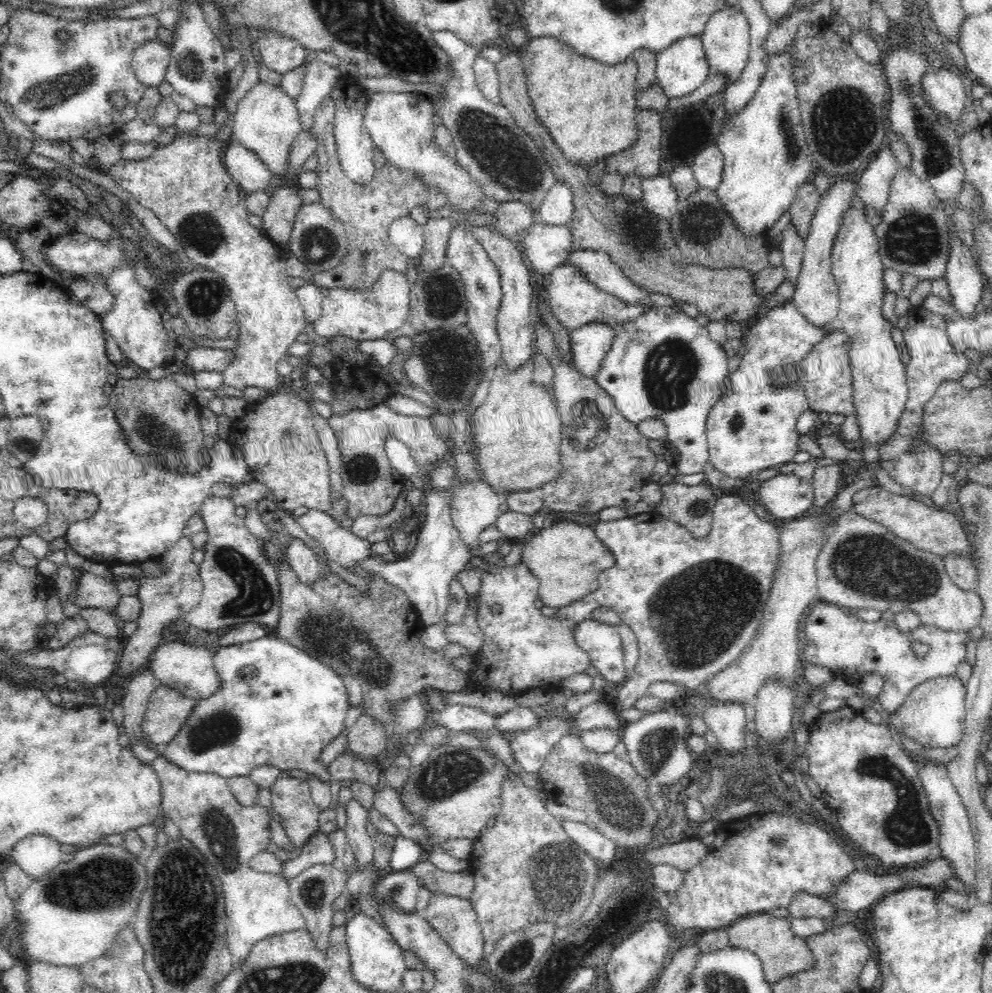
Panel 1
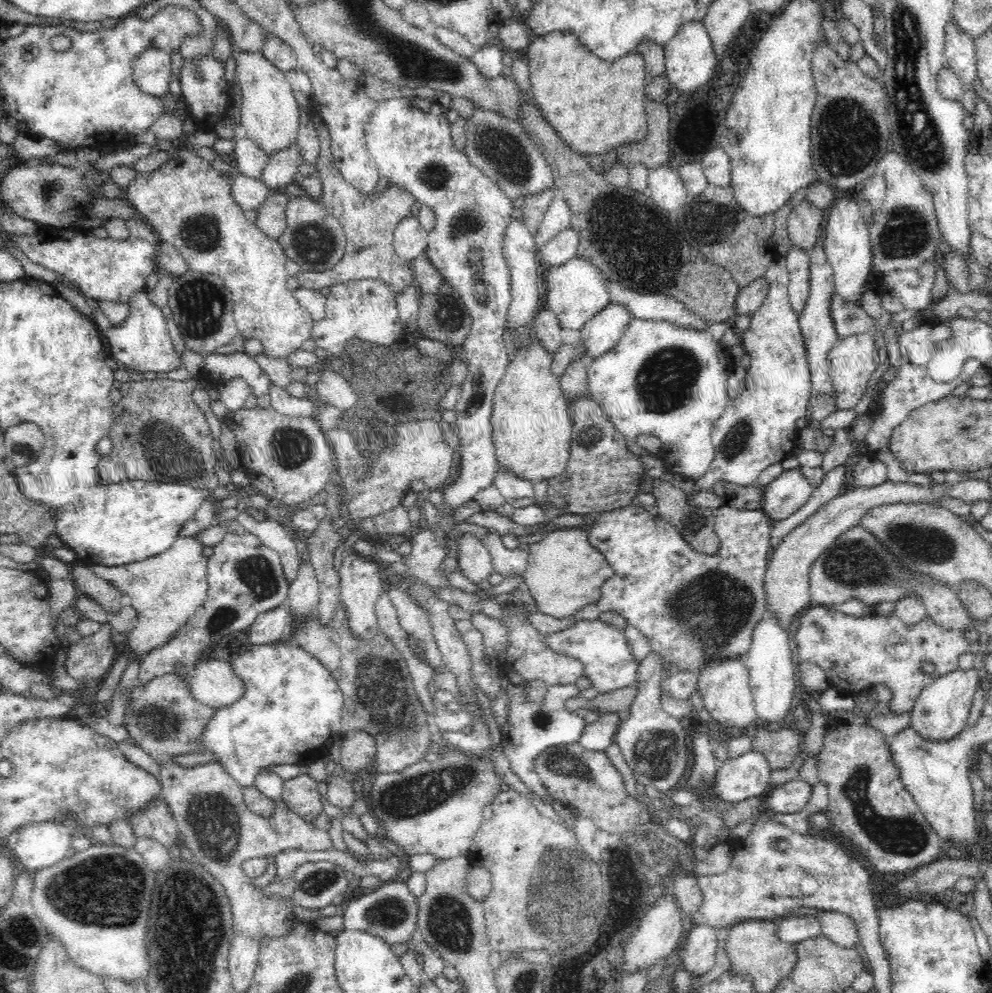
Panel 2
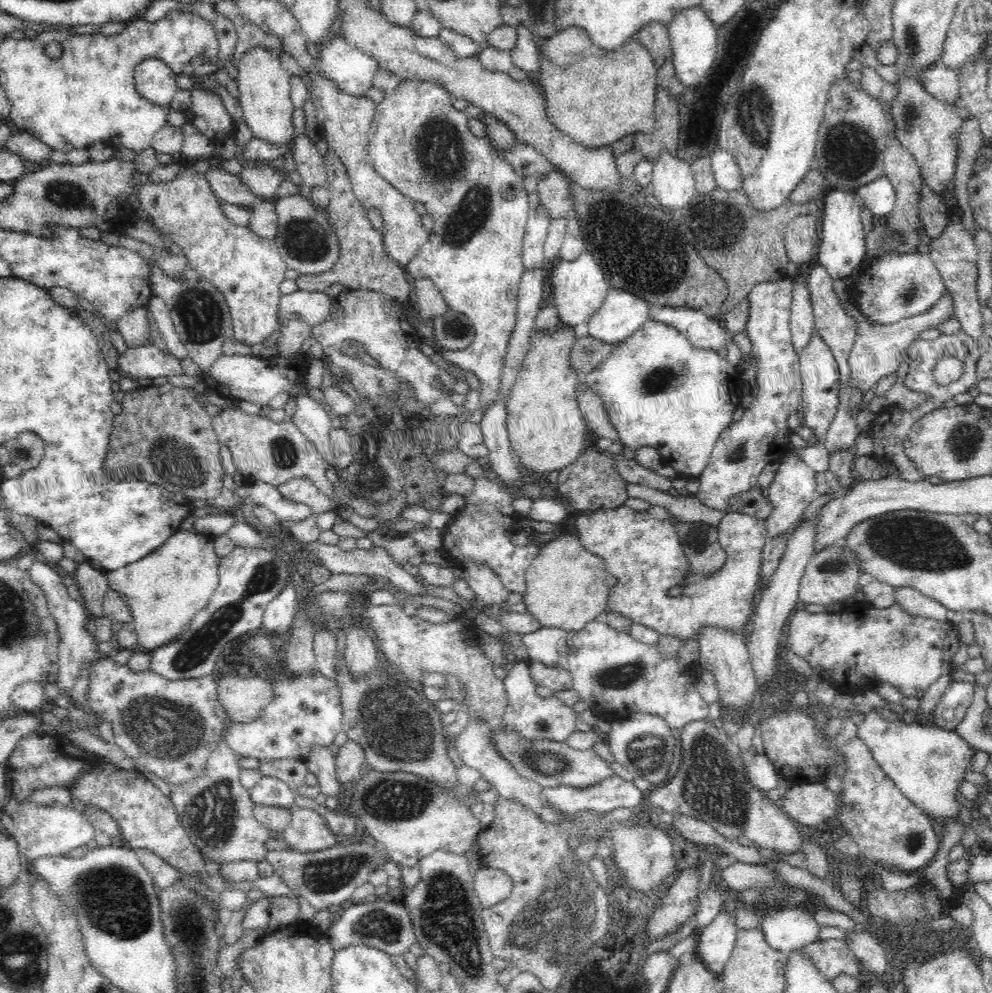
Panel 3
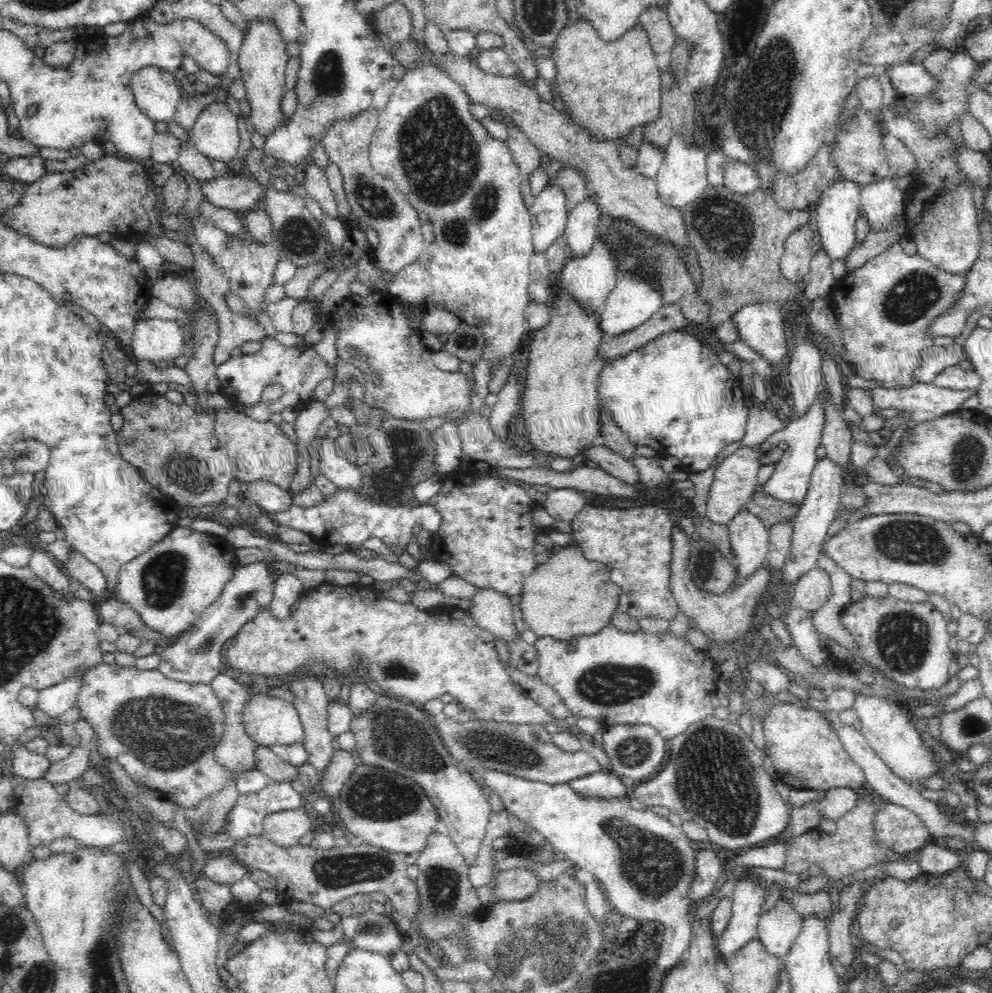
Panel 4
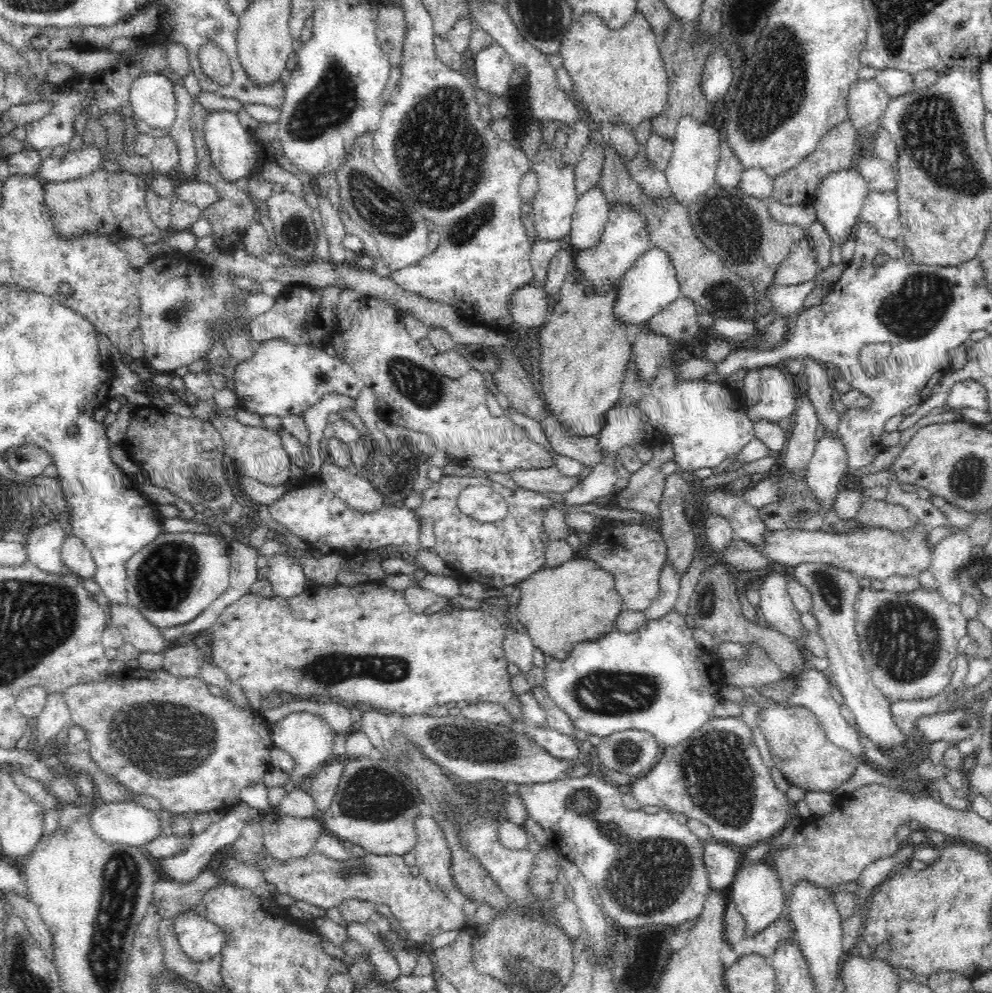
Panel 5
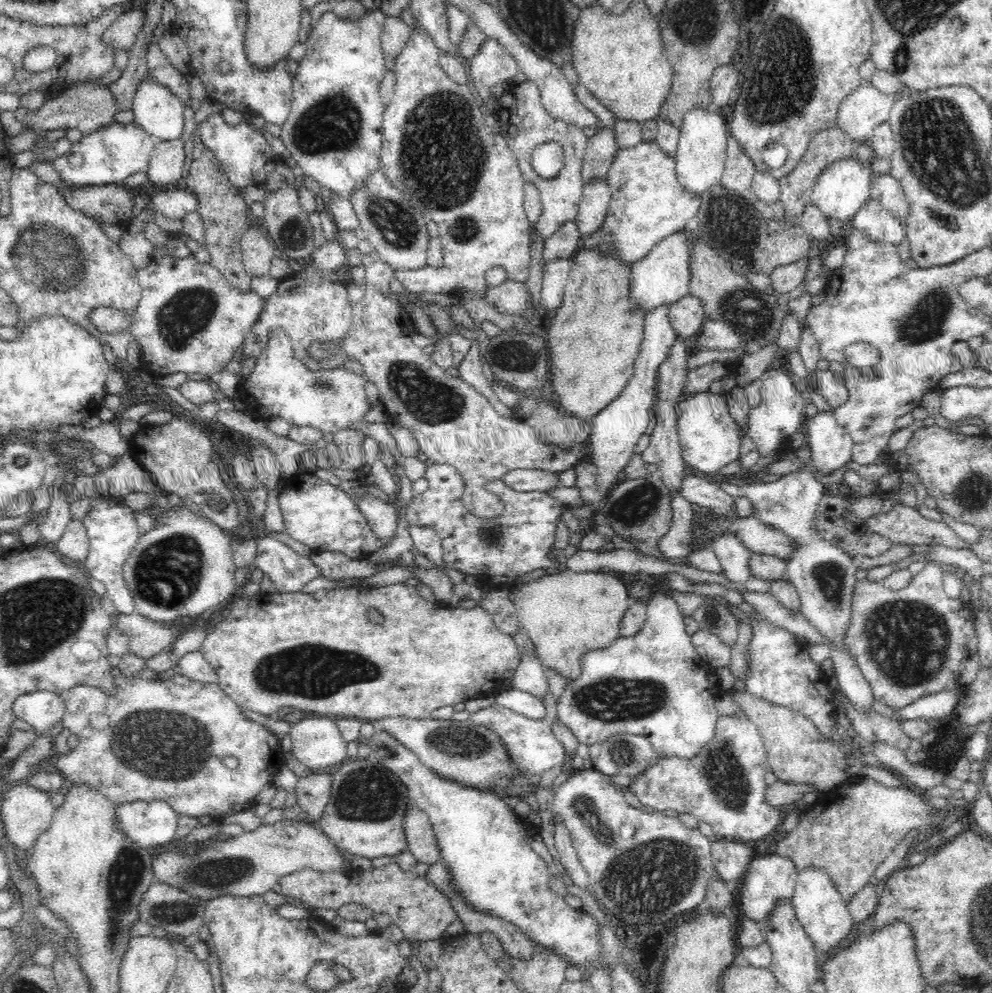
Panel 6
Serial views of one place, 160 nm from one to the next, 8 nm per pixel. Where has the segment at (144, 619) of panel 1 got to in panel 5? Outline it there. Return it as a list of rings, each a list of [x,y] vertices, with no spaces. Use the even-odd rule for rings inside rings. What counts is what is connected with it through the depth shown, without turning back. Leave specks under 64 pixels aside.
[[[162,532],[126,563],[127,604],[138,609],[158,628],[186,624],[204,612],[228,588],[230,567],[228,540],[219,534]]]

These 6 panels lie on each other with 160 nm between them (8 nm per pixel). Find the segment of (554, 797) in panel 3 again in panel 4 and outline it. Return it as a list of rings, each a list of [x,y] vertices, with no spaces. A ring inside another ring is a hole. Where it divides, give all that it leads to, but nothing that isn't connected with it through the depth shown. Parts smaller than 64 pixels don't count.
[[[602,771],[594,772],[590,776],[572,780],[570,786],[582,797],[602,797],[602,798],[622,798],[629,797],[632,789],[626,788],[617,776],[603,773]]]

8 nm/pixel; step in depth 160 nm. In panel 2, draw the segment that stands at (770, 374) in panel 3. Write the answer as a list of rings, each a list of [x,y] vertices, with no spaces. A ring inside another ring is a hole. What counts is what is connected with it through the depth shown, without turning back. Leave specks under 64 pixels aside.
[[[778,254],[763,276],[768,281],[768,294],[760,309],[753,314],[749,327],[741,338],[745,353],[752,358],[746,371],[743,392],[736,399],[729,400],[722,416],[716,420],[712,428],[711,442],[715,449],[715,457],[708,470],[695,480],[695,492],[714,492],[714,486],[720,480],[738,486],[757,484],[756,478],[762,470],[766,470],[770,464],[781,463],[784,458],[793,456],[793,452],[798,448],[799,429],[796,427],[796,420],[805,416],[809,406],[811,374],[799,319],[794,315],[789,300],[788,273],[787,259]]]

